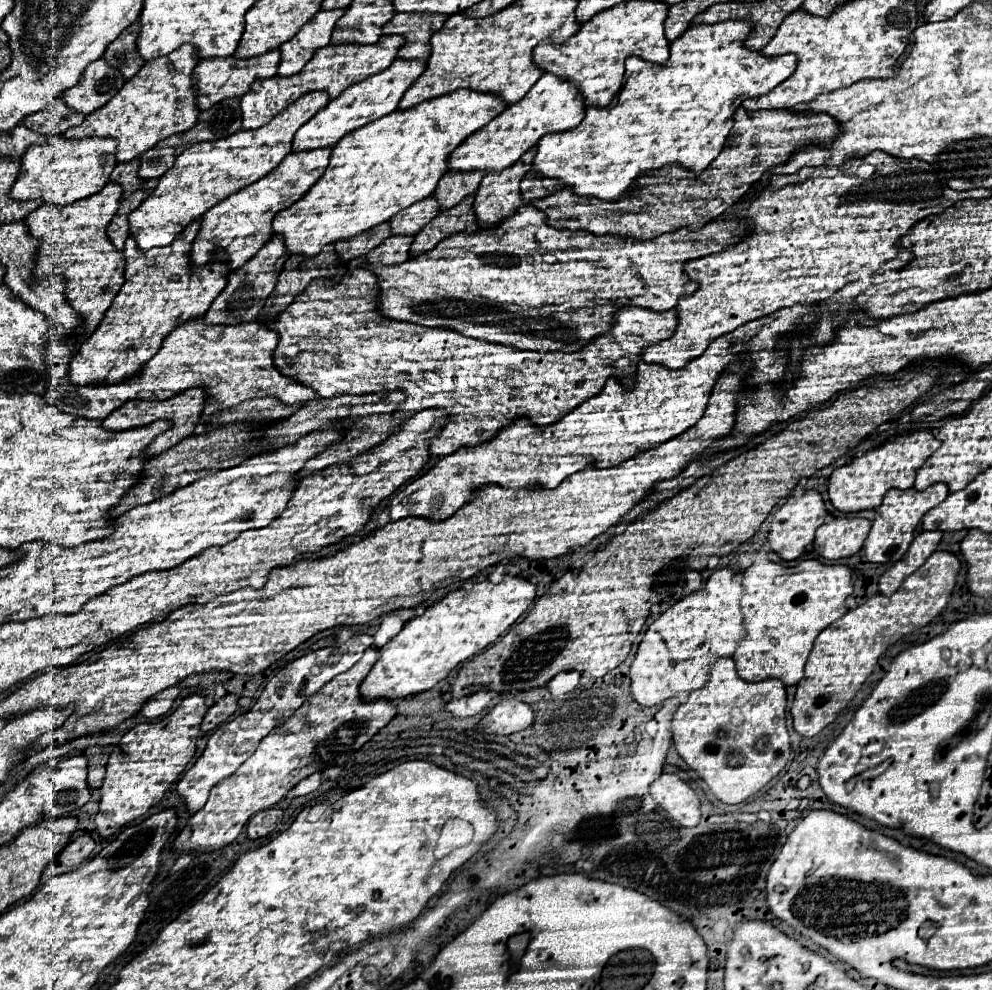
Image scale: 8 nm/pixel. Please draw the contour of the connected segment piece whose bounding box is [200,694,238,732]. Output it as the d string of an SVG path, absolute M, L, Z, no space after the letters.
M226 694L224 698L220 698L218 702L214 702L210 708L208 708L208 712L206 712L206 716L204 716L204 720L202 720L202 732L212 732L212 730L216 730L220 724L224 724L234 712L238 710L238 696L234 696L234 694Z

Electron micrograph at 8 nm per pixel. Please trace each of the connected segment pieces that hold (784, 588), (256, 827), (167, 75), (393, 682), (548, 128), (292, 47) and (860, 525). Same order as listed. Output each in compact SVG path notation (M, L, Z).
M762 560L737 573L736 578L744 588L744 598L750 598L742 608L746 636L738 642L738 650L732 656L738 676L746 682L780 678L784 686L798 684L816 636L848 612L846 598L854 590L850 568L822 564L820 560L802 560L786 568Z
M268 808L268 810L262 810L262 812L258 812L258 814L248 822L246 836L248 836L250 840L268 836L270 832L276 830L276 826L278 826L280 820L282 820L282 810L280 810L280 808Z
M180 46L172 50L172 54L146 62L140 68L140 72L134 78L130 78L108 104L88 114L80 126L66 130L64 136L66 138L88 138L88 136L116 138L118 162L130 162L132 158L154 148L160 140L190 130L196 124L200 114L196 106L198 92L192 80L192 72L198 60L200 56L196 54L196 46Z
M508 574L500 584L484 580L450 592L422 616L406 622L404 628L380 648L376 664L360 684L362 700L396 700L430 690L436 682L446 678L452 668L494 644L522 616L522 612L528 610L534 598L534 584Z
M544 74L520 102L510 104L500 116L470 134L470 138L452 152L448 166L456 172L500 172L516 164L520 156L526 150L534 148L544 134L578 126L584 118L584 110L584 98L580 98L580 90L576 90L572 82L564 82L564 78L556 78L554 74Z
M320 10L300 28L292 40L284 42L280 46L282 62L278 66L278 76L292 76L300 72L318 48L328 46L334 24L342 14L344 10Z
M858 516L834 518L832 522L826 522L816 530L814 550L824 560L840 560L854 556L862 548L870 532L870 524L870 520Z

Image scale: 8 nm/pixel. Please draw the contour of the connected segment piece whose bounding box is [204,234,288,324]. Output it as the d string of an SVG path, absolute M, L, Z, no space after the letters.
M278 234L272 236L260 248L260 252L256 252L256 256L252 256L252 260L256 260L256 274L254 272L248 272L248 274L242 276L238 270L232 270L230 276L228 276L226 288L212 302L210 310L204 316L204 322L206 324L238 324L242 320L244 322L256 320L256 314L264 308L264 302L272 294L272 290L274 290L274 286L278 282L278 274L284 268L284 262L288 260L288 250L284 250L284 238L280 238Z

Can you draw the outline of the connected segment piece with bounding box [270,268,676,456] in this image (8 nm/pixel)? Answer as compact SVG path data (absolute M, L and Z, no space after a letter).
M358 268L354 272L346 272L340 282L312 282L312 286L308 286L308 290L304 290L304 294L300 294L300 298L296 298L296 302L292 302L292 306L288 306L288 310L282 310L278 316L276 316L276 322L272 322L272 330L278 332L278 346L272 354L274 358L274 366L280 370L280 374L288 376L288 378L294 378L294 382L300 382L308 388L312 388L318 396L322 398L332 398L334 394L370 394L370 392L384 392L386 388L390 392L394 390L402 390L406 394L406 402L404 406L394 414L396 418L410 418L414 416L416 412L424 410L424 408L438 408L438 410L446 410L450 412L450 422L446 424L446 428L440 432L438 438L430 440L430 452L434 456L448 456L452 452L456 452L458 448L462 446L478 446L478 444L484 444L488 442L490 438L494 438L500 428L508 426L510 422L514 422L516 418L528 418L534 426L538 428L544 428L544 426L550 426L552 422L558 422L564 414L572 412L576 406L580 406L580 402L600 394L600 390L604 388L604 382L608 378L616 378L626 390L632 390L634 382L636 382L636 366L638 362L642 360L640 358L640 352L644 352L648 346L654 346L656 342L662 342L664 338L670 338L674 332L676 332L676 312L674 310L668 310L668 312L652 312L652 310L640 310L640 308L624 308L616 314L616 320L612 326L612 330L604 336L598 336L596 342L588 344L584 350L576 352L576 354L564 354L564 352L535 352L518 350L515 347L504 346L501 344L484 342L484 340L478 340L478 338L468 338L464 334L456 334L452 330L442 330L442 328L422 328L418 324L410 324L410 322L396 322L396 320L388 320L384 318L380 312L378 312L377 304L379 299L378 282L376 282L376 276L370 272L370 270L364 270L364 268Z

